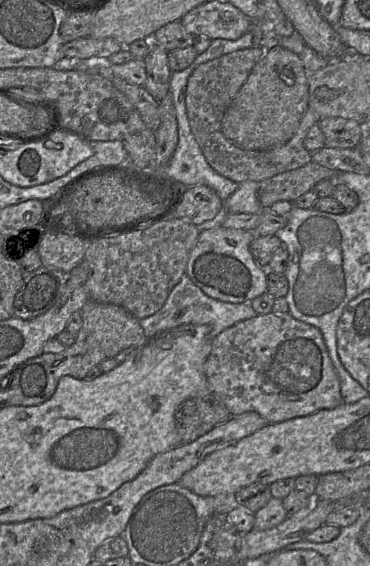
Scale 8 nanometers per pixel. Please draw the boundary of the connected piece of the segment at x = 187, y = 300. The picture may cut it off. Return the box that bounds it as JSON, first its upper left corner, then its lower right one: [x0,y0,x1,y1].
[139,274,256,339]

